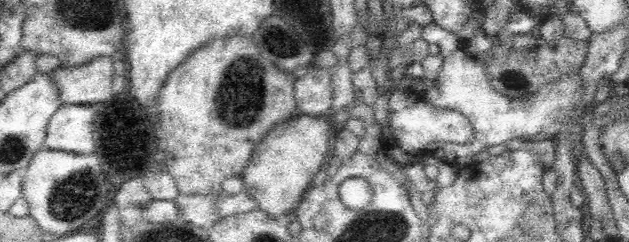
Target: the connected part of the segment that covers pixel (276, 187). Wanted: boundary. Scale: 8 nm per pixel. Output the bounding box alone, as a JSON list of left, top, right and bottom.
[242,117,334,219]

